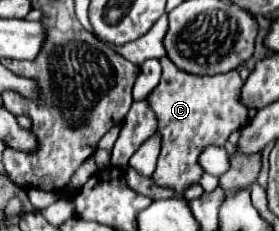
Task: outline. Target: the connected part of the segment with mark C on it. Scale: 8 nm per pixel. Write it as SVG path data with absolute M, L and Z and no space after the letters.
M161 57L163 75L159 85L147 95L147 103L157 117L157 131L161 135L161 153L153 179L157 185L173 187L183 193L185 187L197 183L203 175L197 163L199 153L207 145L223 147L231 131L249 123L249 109L241 103L243 79L233 69L221 75L189 75L173 65L169 57Z

